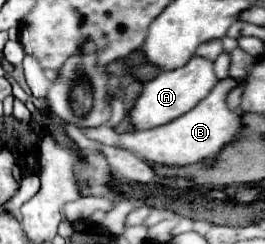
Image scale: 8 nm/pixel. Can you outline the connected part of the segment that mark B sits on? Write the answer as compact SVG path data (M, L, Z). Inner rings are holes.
M225 77L219 79L217 85L211 89L211 93L197 103L191 111L185 115L173 119L173 123L149 129L149 131L135 131L135 133L117 133L111 127L97 127L97 129L83 129L83 133L99 141L103 145L129 149L137 153L141 159L153 163L153 165L165 165L165 167L187 167L193 163L203 161L209 155L215 155L225 147L229 141L235 139L235 135L241 131L241 113L237 109L231 109L227 105L227 95L239 85L237 79Z

